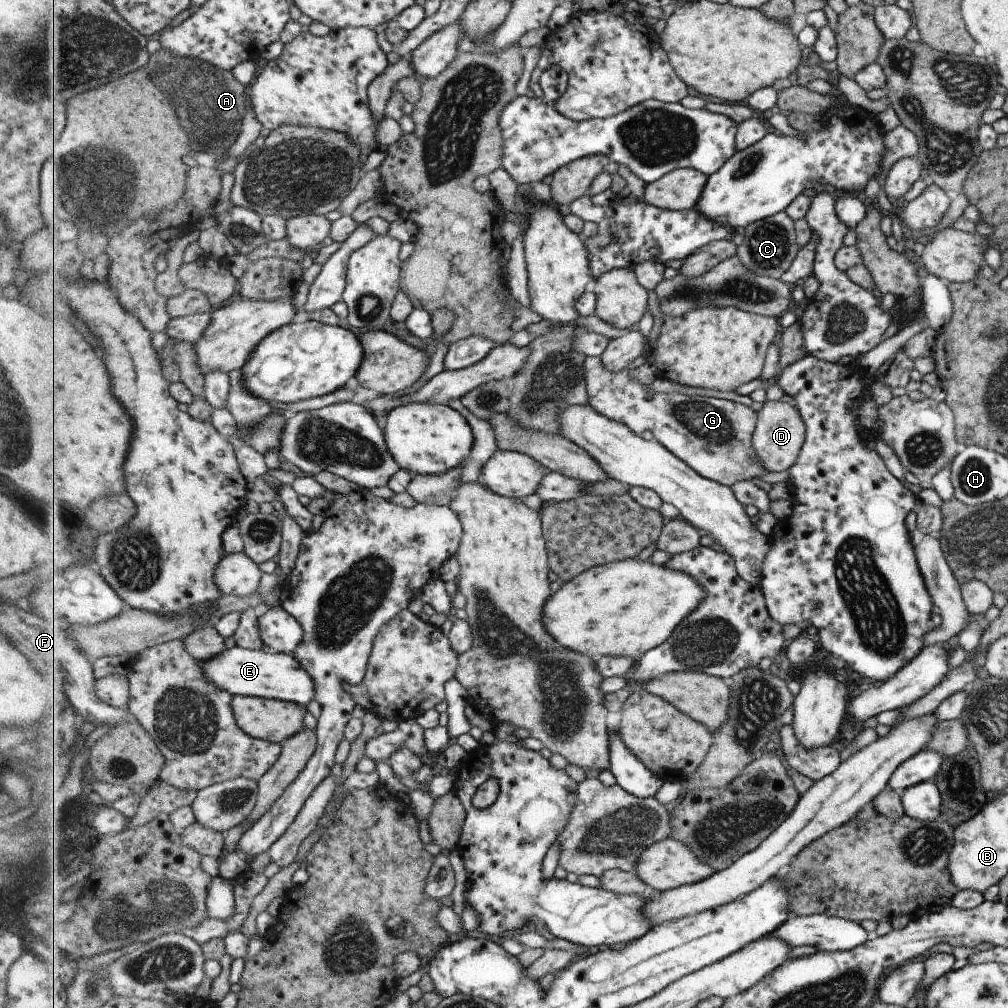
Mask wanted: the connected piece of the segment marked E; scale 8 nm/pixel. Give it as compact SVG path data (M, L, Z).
M233 647L225 650L221 656L211 658L204 664L205 676L234 695L255 696L257 698L283 699L299 703L307 708L313 702L317 692L313 686L313 678L306 668L303 668L291 654L280 652L263 652Z

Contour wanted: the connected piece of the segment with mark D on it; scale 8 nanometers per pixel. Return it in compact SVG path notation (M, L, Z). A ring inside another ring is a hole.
M769 400L763 403L758 411L758 422L753 442L765 470L769 472L787 472L790 470L789 468L798 461L806 436L807 424L803 422L803 416L799 414L795 404L779 400Z

